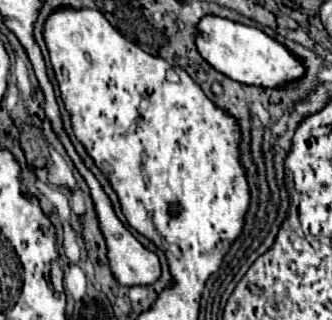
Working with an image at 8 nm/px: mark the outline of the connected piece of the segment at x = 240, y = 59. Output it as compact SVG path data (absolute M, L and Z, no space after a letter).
M203 16L199 20L195 28L195 46L207 64L241 84L279 88L303 74L301 62L277 40L253 26L245 26L221 16Z

